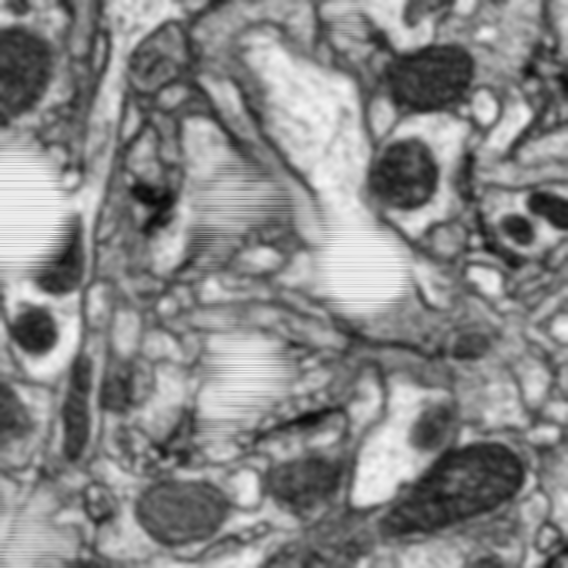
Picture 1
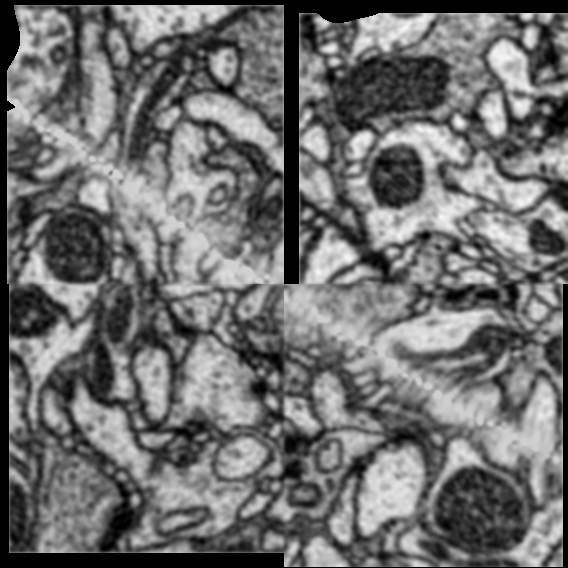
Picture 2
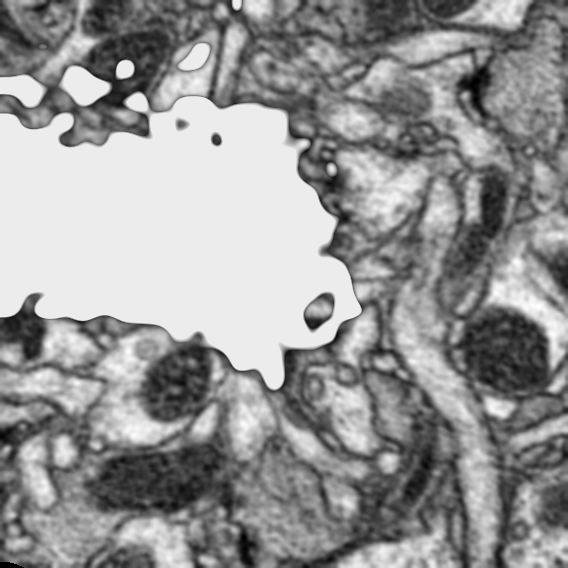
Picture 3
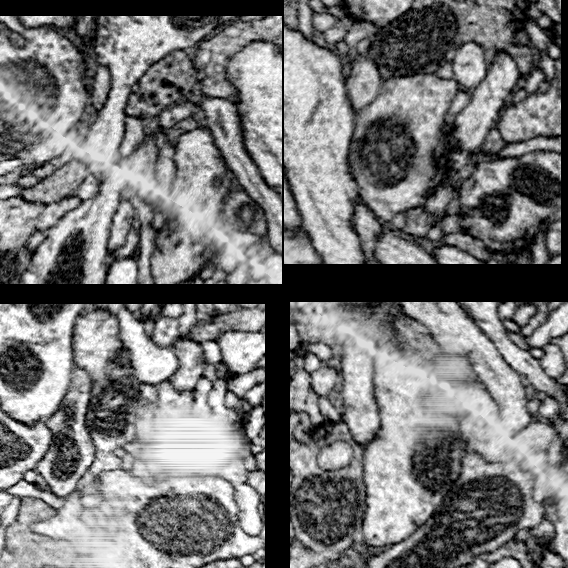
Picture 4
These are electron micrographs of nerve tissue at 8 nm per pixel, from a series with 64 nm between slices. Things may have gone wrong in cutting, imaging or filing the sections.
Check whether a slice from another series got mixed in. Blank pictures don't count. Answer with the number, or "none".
none

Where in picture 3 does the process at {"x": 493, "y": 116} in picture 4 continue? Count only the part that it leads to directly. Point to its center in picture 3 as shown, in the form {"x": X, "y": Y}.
{"x": 30, "y": 453}

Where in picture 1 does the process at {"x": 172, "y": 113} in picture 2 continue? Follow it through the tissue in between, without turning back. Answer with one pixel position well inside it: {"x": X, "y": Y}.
{"x": 174, "y": 96}

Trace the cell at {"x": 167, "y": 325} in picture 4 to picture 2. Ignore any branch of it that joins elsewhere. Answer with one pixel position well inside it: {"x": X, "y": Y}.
{"x": 198, "y": 313}

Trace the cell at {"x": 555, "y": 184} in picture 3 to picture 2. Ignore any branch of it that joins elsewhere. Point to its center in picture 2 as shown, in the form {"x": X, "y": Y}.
{"x": 53, "y": 405}

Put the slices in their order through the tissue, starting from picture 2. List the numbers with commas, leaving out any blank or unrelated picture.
2, 3, 1, 4

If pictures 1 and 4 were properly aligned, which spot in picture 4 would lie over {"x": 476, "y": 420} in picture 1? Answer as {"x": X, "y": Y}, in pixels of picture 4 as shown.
{"x": 476, "y": 452}

